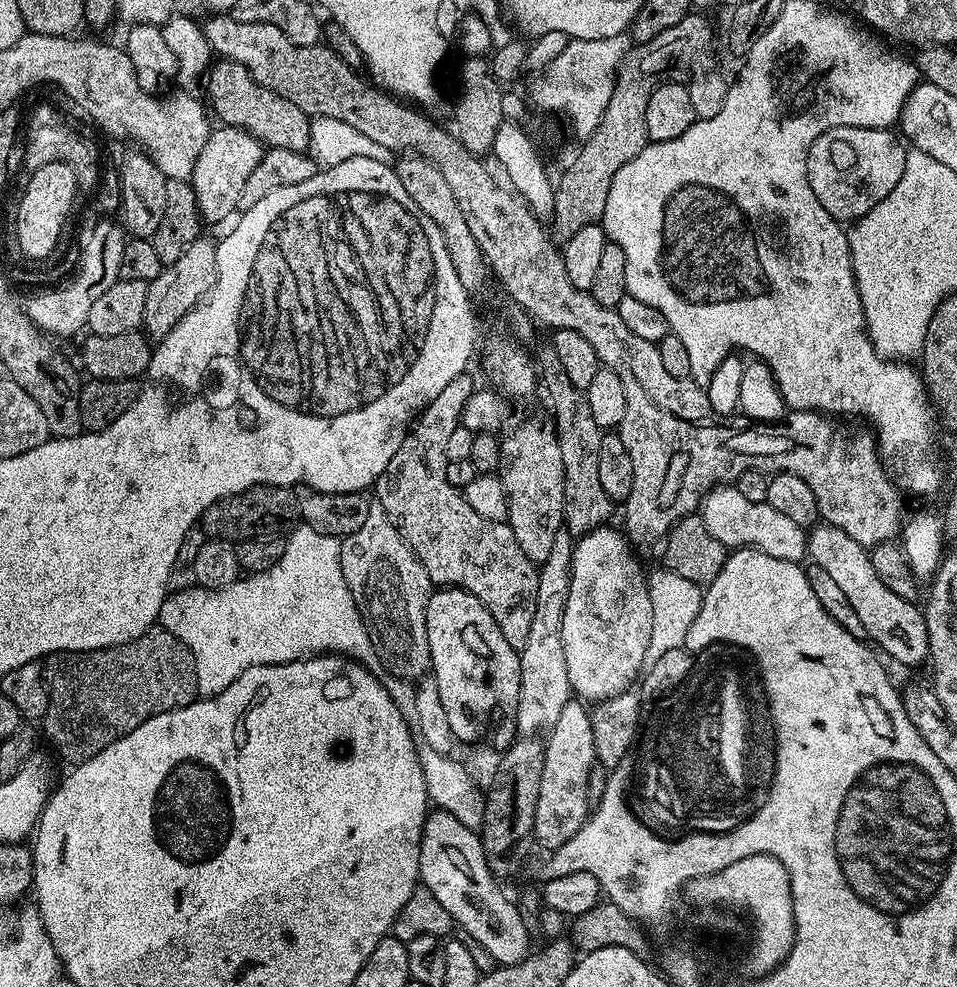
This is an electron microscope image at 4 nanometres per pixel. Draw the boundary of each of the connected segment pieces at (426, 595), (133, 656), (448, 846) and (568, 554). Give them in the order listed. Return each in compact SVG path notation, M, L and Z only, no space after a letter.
M378 503L370 506L370 514L366 514L366 522L354 534L340 540L340 557L342 558L342 578L346 578L346 586L350 586L350 594L358 606L360 616L368 627L370 642L382 662L382 666L390 674L403 680L413 682L429 675L432 659L430 658L430 642L426 626L426 606L432 597L434 585L420 559L410 550L410 546L402 538L402 534L390 522L386 510Z
M153 627L146 634L125 644L99 648L93 652L56 652L42 661L44 683L48 686L48 705L42 721L44 736L56 747L55 755L75 766L94 758L106 746L118 742L130 730L138 730L151 716L166 714L198 699L194 654L165 628Z
M429 811L420 839L419 883L442 902L453 925L487 949L500 966L521 964L530 954L530 937L522 926L519 903L500 889L501 881L490 870L483 840L473 829L462 826L454 814Z
M561 530L554 538L550 558L539 565L538 598L534 602L534 619L530 634L520 653L520 689L518 690L518 718L516 731L521 737L547 733L558 722L562 706L573 695L570 678L566 674L566 654L562 651L562 614L566 614L566 598L570 594L572 546L574 538Z

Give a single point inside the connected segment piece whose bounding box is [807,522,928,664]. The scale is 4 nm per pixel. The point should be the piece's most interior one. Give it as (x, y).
(897, 627)

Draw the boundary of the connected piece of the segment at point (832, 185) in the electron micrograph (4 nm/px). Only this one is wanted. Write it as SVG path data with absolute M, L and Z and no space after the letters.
M831 128L826 130L810 146L808 155L808 181L810 190L822 202L826 214L841 222L860 220L894 186L898 186L898 178L902 178L902 170L906 170L908 152L898 139L897 133L887 128Z

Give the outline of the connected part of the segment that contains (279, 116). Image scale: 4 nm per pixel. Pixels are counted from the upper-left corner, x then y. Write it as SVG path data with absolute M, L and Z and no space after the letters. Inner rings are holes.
M223 58L217 59L213 63L212 67L208 69L206 73L206 85L208 84L208 100L207 103L210 105L212 103L211 111L214 113L216 111L216 116L221 125L227 126L229 128L241 128L246 130L252 135L256 140L260 141L261 144L267 146L268 148L281 148L282 150L294 150L295 152L308 152L310 145L308 143L308 133L310 131L310 117L306 115L302 110L298 110L298 106L294 106L294 102L286 102L286 98L282 98L278 94L274 94L274 90L266 90L266 86L262 86L257 80L250 74L250 70L246 70L246 66L242 66L238 62L233 60L225 60Z

